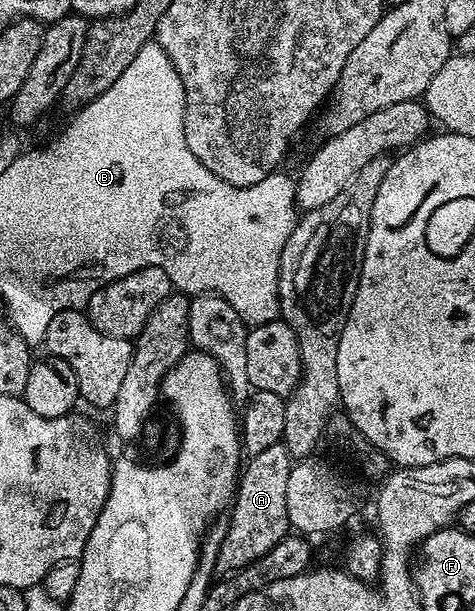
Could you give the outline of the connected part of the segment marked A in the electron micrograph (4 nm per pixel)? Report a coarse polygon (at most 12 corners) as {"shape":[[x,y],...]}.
{"shape":[[283,442],[247,457],[217,573],[289,535]]}

